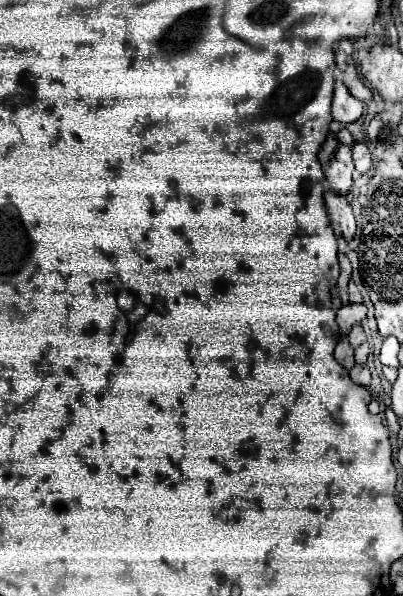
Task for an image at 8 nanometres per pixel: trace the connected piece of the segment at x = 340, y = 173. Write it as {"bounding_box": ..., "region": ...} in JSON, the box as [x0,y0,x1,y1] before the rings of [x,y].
{"bounding_box":[326,145,354,195],"region":[[[338,145],[336,153],[330,159],[330,167],[326,171],[328,185],[334,191],[338,191],[340,195],[346,195],[350,185],[352,185],[352,171],[354,171],[352,147],[350,145]]]}

